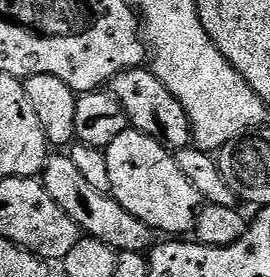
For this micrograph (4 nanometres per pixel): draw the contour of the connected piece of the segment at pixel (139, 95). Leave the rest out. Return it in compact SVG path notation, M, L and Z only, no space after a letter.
M150 67L130 68L117 74L109 81L109 90L121 102L130 127L152 136L154 140L162 140L171 150L185 148L192 143L191 123L181 102L169 94L169 90L157 79Z

